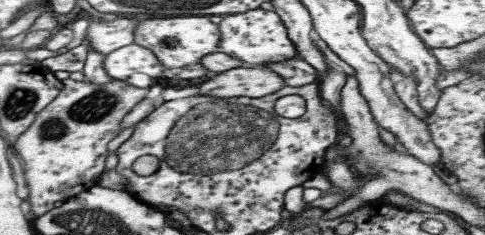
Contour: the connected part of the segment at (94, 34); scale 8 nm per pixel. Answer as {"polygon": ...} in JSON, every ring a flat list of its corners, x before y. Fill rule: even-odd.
{"polygon":[[117,18,111,21,102,19,88,20,88,32,86,32,86,41,88,41,88,50,96,51,106,55,127,45,134,43,134,26,138,24,130,18]]}

